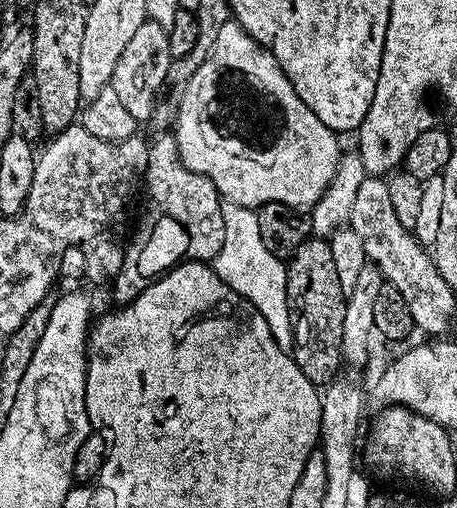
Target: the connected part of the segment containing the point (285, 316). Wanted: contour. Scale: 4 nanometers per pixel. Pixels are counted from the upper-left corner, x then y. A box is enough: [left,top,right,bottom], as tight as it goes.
[212,202,292,348]

